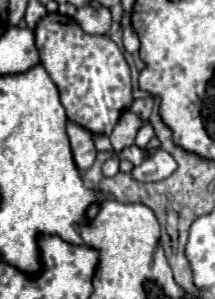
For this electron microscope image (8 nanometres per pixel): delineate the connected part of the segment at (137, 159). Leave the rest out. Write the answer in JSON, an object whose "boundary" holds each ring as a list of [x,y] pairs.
{"boundary":[[[130,146],[130,148],[124,148],[124,150],[120,152],[120,158],[126,158],[126,160],[130,160],[134,166],[138,166],[140,162],[146,160],[146,152],[144,152],[142,148],[138,148],[138,146]]]}

